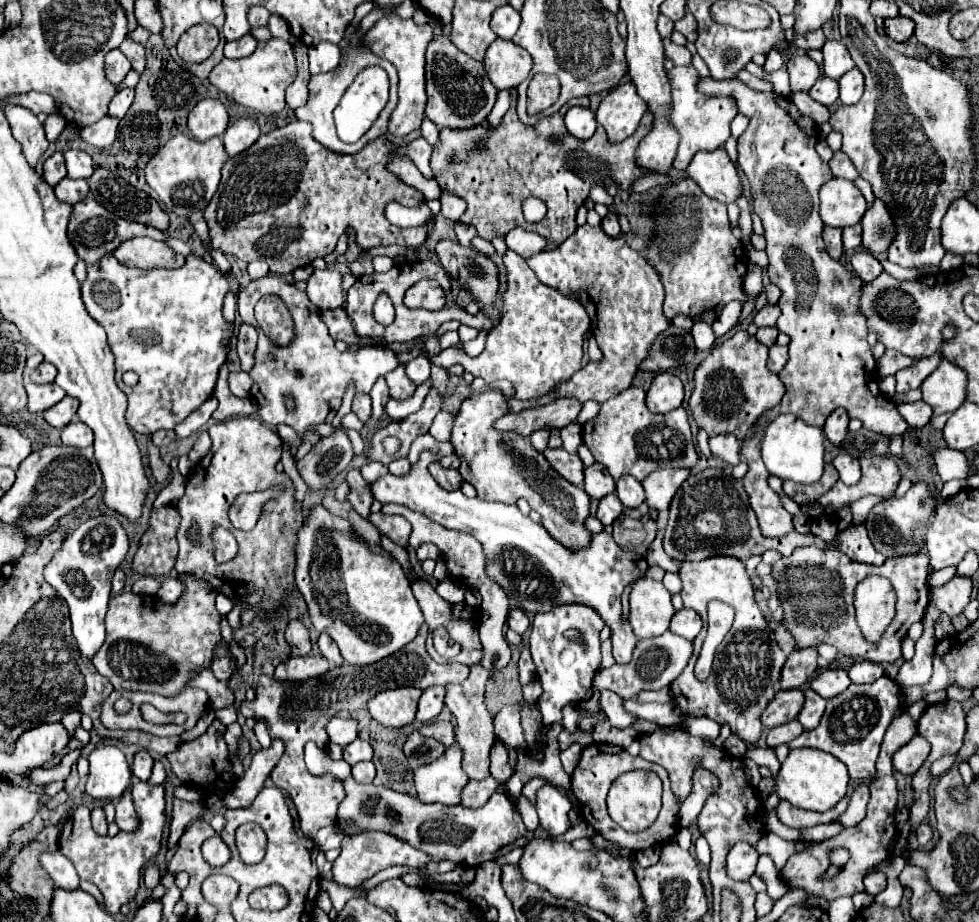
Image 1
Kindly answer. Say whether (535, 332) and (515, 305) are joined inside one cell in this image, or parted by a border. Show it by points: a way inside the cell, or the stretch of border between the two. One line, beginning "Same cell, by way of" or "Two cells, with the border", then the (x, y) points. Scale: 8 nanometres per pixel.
Same cell, by way of (519, 323)

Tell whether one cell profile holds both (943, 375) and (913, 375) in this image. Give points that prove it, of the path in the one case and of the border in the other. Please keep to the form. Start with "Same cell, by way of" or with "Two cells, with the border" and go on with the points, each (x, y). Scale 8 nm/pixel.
Two cells, with the border (920, 387), (922, 382), (939, 366), (940, 360), (943, 357)

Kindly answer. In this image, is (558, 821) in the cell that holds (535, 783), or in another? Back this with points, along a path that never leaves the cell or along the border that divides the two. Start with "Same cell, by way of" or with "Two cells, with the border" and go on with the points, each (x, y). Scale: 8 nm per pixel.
Two cells, with the border (535, 806), (536, 794), (538, 790), (548, 783)

